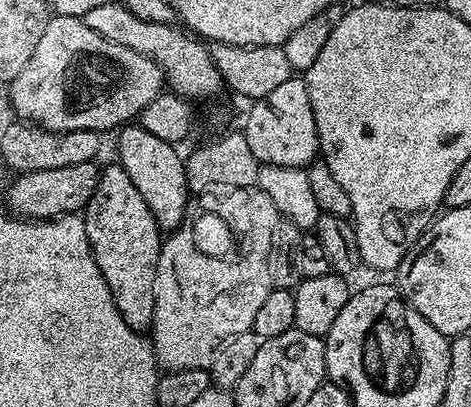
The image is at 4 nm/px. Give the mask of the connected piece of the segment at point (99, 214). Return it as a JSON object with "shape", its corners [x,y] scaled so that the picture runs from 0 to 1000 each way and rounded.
{"shape":[[[236,400],[210,423],[208,457],[183,504],[178,541],[191,614],[221,676],[221,695],[229,695],[229,715],[238,715],[246,764],[255,764],[272,803],[316,811],[327,796],[327,678],[335,671],[346,575],[323,518],[314,518],[314,499],[280,459],[280,440],[272,440],[257,405]]]}

